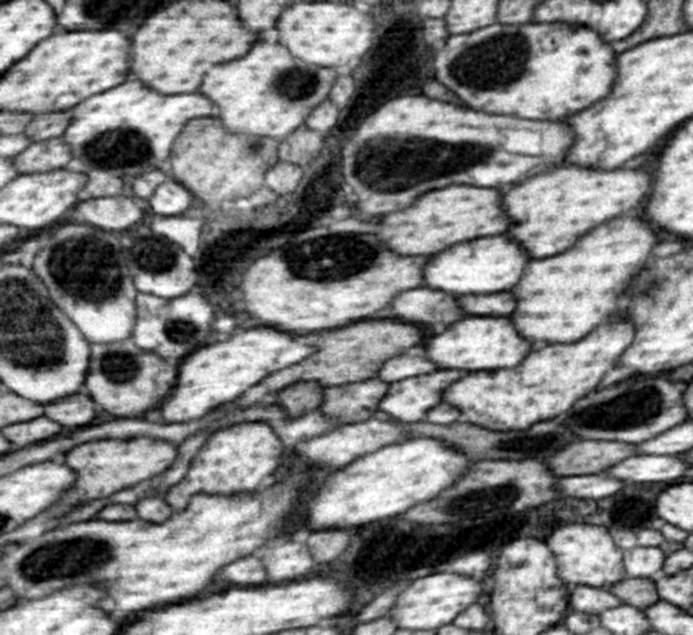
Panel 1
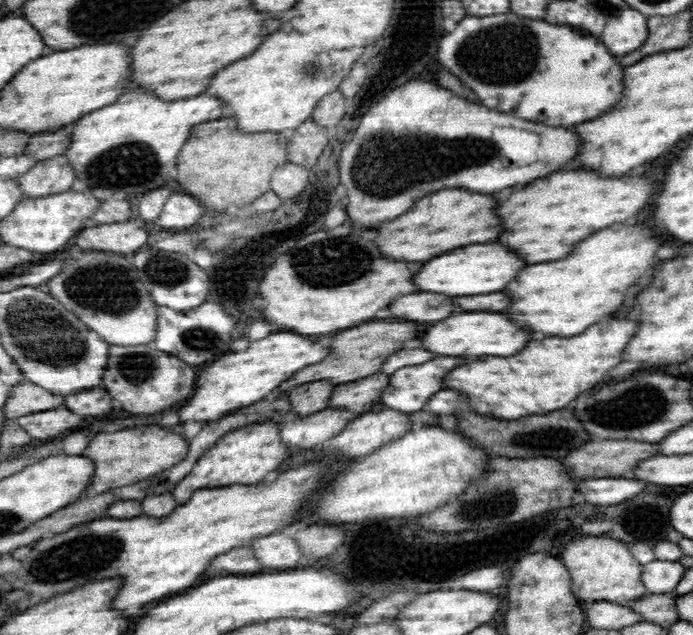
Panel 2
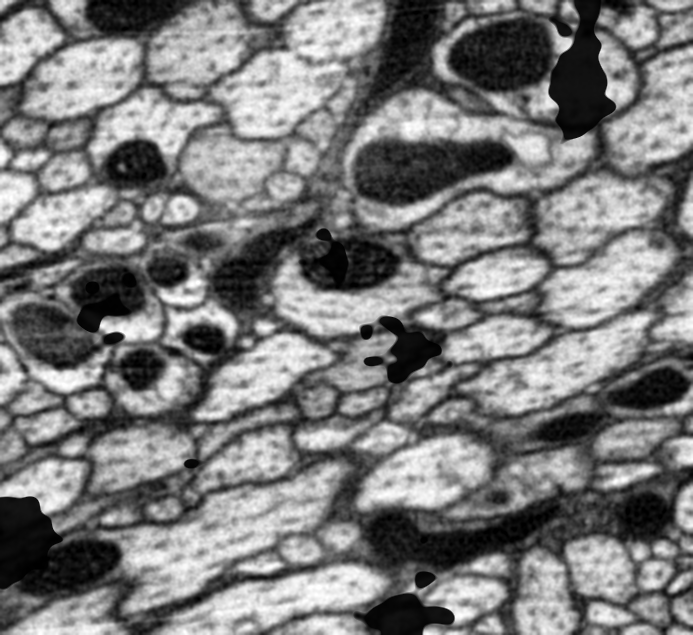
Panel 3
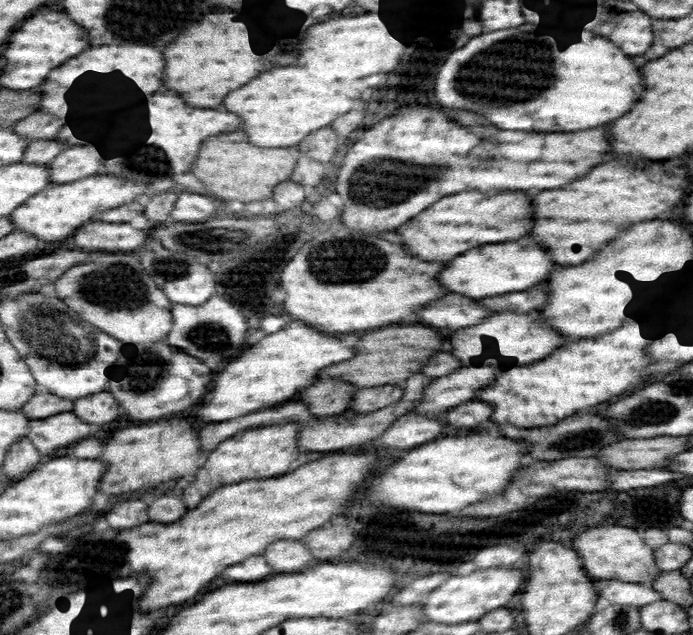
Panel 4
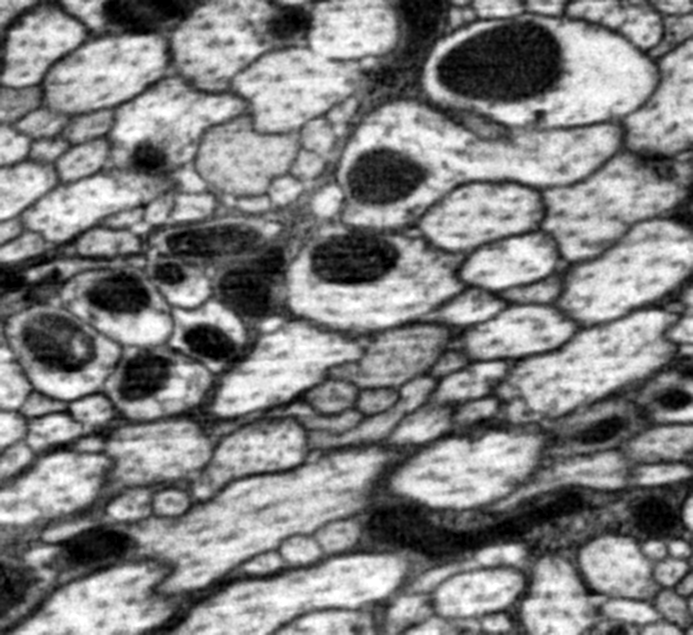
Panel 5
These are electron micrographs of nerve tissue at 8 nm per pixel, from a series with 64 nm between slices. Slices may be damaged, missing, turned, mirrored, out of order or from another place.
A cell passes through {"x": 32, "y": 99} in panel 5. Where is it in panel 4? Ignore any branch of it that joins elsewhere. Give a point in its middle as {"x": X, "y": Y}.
{"x": 14, "y": 106}

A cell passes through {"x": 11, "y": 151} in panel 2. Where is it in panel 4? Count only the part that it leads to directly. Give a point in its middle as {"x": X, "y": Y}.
{"x": 39, "y": 127}

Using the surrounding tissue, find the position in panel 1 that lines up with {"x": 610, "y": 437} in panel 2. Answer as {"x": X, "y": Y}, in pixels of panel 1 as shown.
{"x": 608, "y": 438}

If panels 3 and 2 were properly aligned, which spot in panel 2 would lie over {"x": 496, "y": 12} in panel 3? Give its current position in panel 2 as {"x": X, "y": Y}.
{"x": 495, "y": 11}

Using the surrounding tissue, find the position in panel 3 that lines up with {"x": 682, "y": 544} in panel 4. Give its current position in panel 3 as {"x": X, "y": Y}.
{"x": 669, "y": 560}

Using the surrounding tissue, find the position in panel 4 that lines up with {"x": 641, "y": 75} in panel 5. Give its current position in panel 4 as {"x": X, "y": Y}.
{"x": 636, "y": 79}

